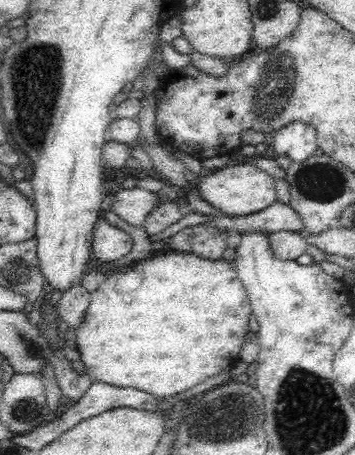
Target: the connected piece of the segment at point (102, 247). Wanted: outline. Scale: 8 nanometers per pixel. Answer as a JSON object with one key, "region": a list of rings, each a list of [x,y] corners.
{"region":[[[103,215],[97,218],[92,239],[93,258],[107,266],[119,265],[132,246],[133,238],[128,233],[108,222]]]}

